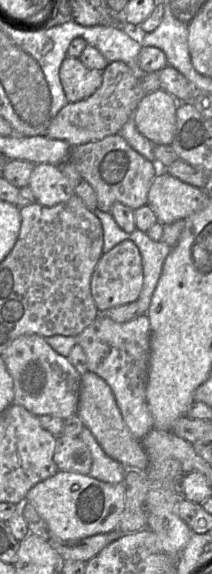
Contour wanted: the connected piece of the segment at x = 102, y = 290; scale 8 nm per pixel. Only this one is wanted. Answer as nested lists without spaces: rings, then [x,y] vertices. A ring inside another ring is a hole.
[[[124,240],[103,253],[91,277],[91,294],[99,312],[136,301],[142,286],[142,258],[138,247],[131,240]]]

